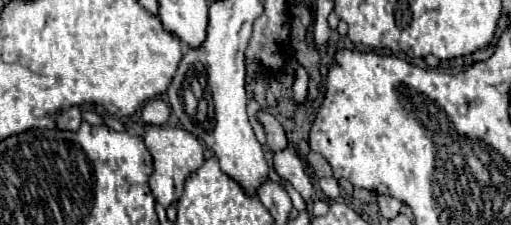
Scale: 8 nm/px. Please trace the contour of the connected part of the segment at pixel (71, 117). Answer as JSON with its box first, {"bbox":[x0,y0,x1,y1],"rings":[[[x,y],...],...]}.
{"bbox":[57,107,81,131],"rings":[[[71,107],[69,111],[63,111],[57,117],[57,129],[67,129],[67,131],[77,131],[81,125],[81,109],[79,107]]]}

